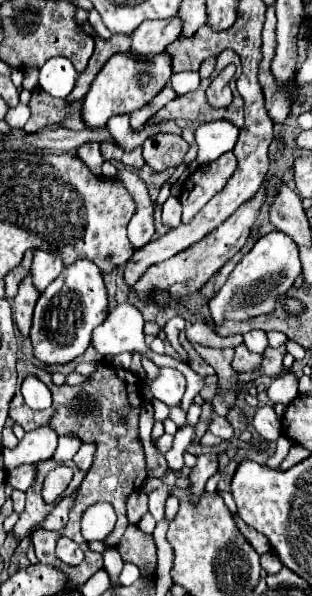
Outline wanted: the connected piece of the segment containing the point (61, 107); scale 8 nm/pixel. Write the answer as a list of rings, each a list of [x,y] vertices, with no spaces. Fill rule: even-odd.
[[[38,87],[32,92],[32,99],[30,99],[32,115],[30,115],[28,123],[24,125],[24,131],[36,133],[36,131],[42,131],[46,125],[58,125],[70,113],[80,113],[80,107],[82,107],[82,99],[76,103],[68,103],[68,101],[50,97],[48,93]]]

